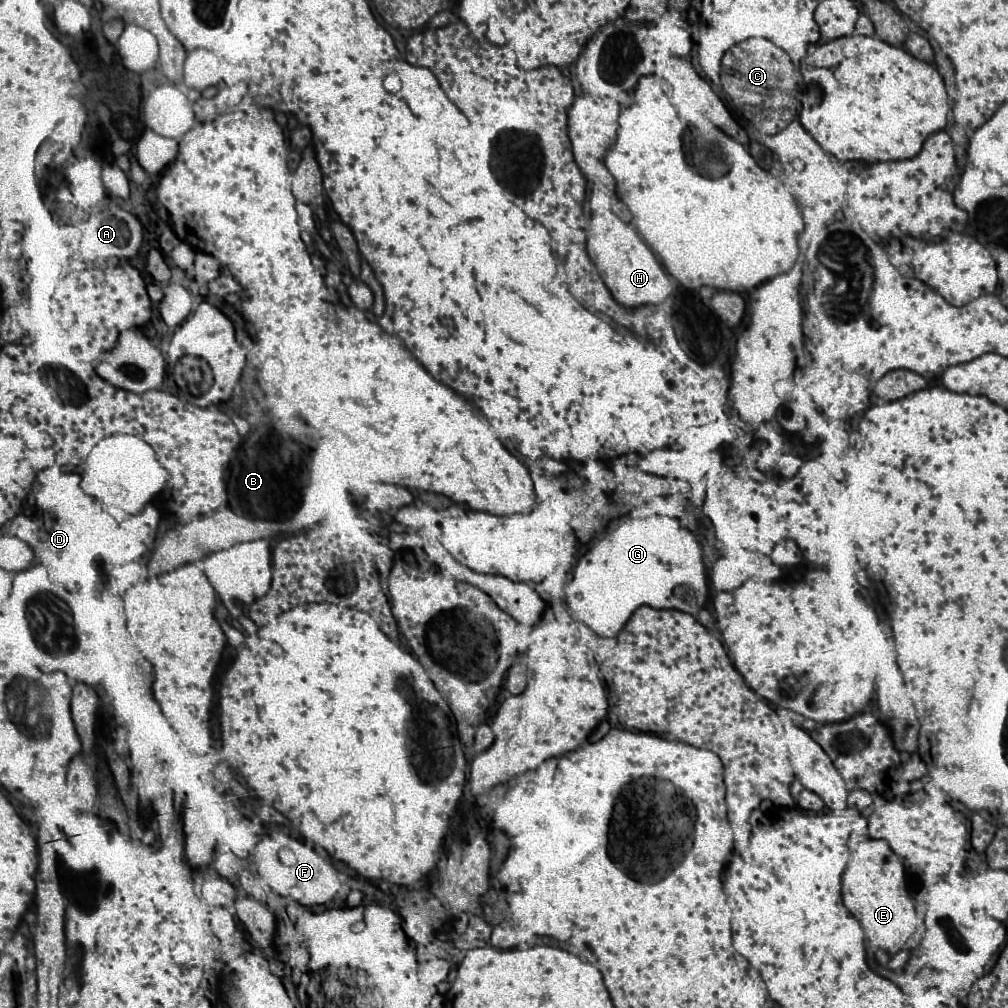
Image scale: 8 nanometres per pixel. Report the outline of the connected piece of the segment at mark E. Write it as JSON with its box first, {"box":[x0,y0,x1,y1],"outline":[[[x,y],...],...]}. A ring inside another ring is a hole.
{"box":[842,841,918,955],"outline":[[[860,841],[860,845],[848,861],[842,879],[842,895],[844,905],[860,921],[870,943],[886,951],[888,955],[896,955],[898,951],[902,951],[906,941],[916,931],[918,915],[912,897],[904,889],[904,869],[900,859],[890,851],[886,841]]]}

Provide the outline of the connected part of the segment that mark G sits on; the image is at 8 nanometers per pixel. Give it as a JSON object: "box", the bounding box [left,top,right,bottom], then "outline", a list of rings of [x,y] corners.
{"box":[566,519,704,637],"outline":[[[626,519],[578,561],[574,579],[566,587],[568,607],[572,617],[586,623],[596,635],[616,637],[640,605],[696,613],[688,607],[684,591],[686,585],[704,583],[704,571],[702,551],[696,539],[674,519]]]}

